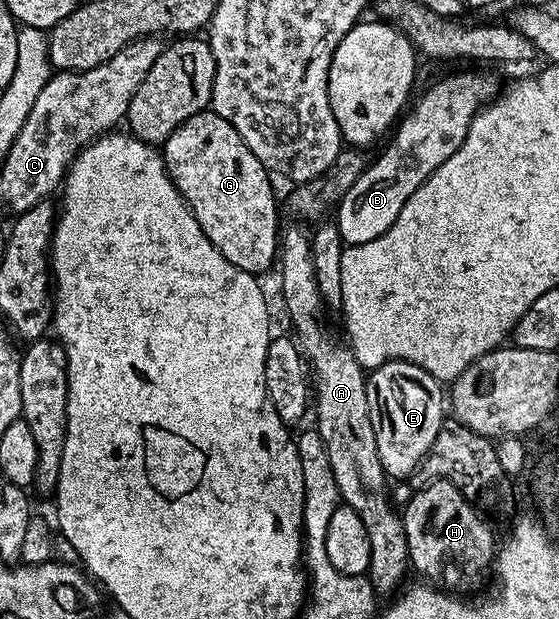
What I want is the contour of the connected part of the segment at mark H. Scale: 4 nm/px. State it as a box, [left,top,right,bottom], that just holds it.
[401,479,497,595]

